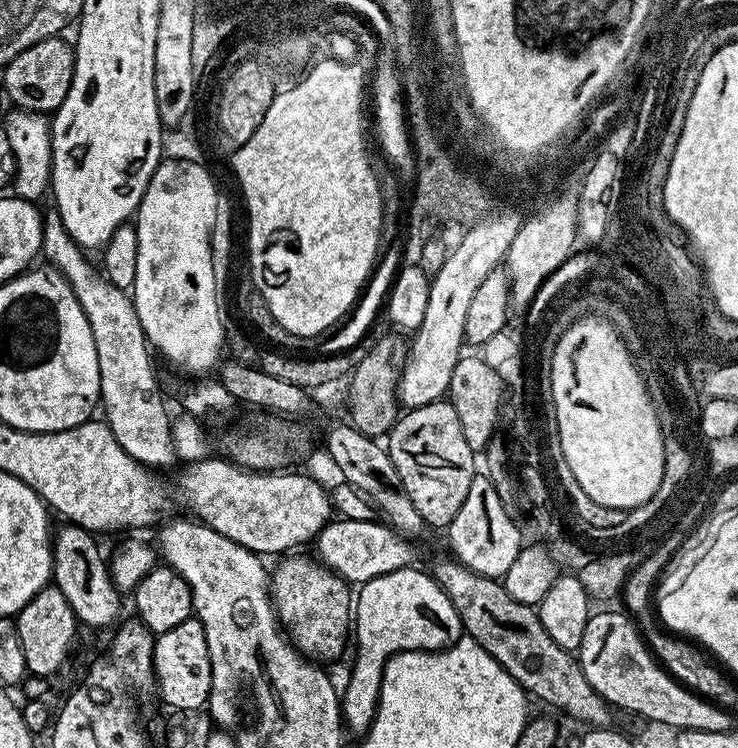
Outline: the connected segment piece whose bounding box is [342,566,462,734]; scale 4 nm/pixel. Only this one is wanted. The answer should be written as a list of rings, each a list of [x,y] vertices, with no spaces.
[[[416,566],[394,570],[382,574],[372,581],[359,585],[354,596],[354,648],[356,661],[352,664],[352,677],[348,685],[342,688],[342,720],[352,732],[367,732],[376,717],[376,703],[380,701],[380,683],[386,662],[399,652],[440,652],[457,644],[462,639],[460,619],[450,602],[450,598],[438,587],[427,571],[419,572]]]

